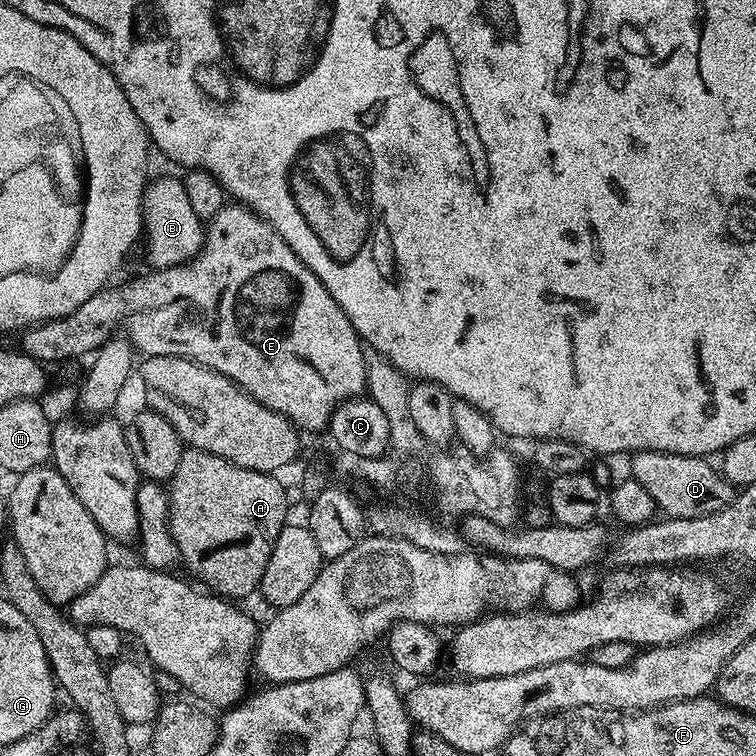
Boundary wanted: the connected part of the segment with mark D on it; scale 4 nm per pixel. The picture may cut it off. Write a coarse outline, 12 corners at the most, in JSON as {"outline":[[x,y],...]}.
{"outline":[[638,452],[631,479],[665,517],[702,518],[733,484],[707,459]]}

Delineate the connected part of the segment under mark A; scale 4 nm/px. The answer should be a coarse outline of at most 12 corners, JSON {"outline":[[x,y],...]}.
{"outline":[[185,447],[170,481],[179,559],[248,596],[288,523],[275,475]]}

